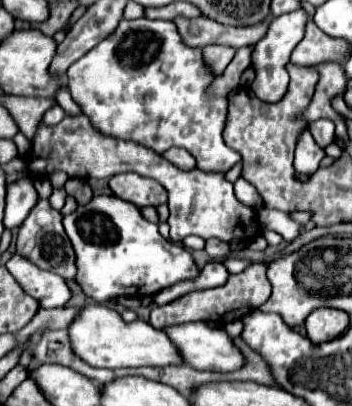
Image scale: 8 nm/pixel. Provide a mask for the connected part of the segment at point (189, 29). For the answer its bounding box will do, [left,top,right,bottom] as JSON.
[175,16,269,50]

